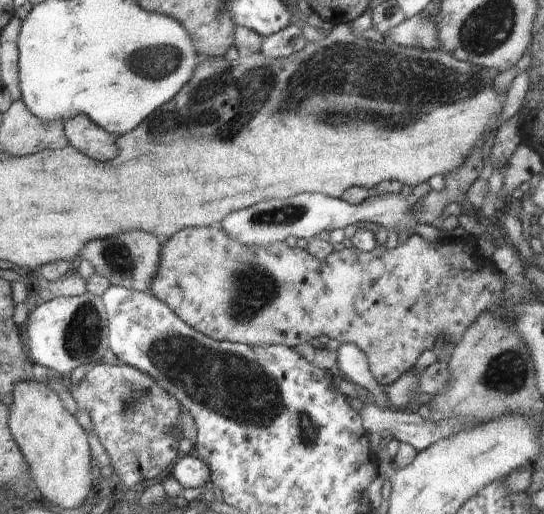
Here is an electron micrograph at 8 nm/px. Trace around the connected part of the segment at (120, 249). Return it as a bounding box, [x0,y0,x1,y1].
[82,231,162,292]

